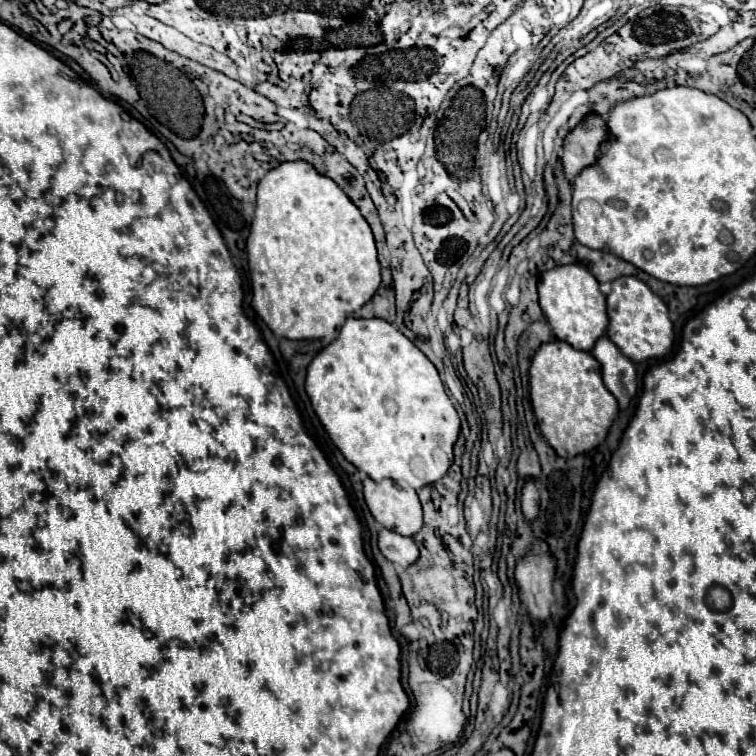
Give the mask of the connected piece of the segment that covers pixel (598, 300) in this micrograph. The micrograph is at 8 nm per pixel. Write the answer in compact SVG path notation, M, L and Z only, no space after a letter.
M565 264L547 270L539 278L539 304L553 334L571 344L575 350L591 350L607 330L607 306L605 296L599 292L599 282L595 276L581 264Z

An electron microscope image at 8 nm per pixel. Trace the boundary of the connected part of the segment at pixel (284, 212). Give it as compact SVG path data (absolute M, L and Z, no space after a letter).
M305 160L279 164L265 174L263 184L265 190L257 190L255 218L247 238L253 286L251 306L277 336L285 336L289 340L335 338L343 322L361 310L381 284L381 266L373 232L345 190Z

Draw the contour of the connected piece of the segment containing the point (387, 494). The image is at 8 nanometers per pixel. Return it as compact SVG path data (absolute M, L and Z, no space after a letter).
M363 476L363 492L373 518L381 526L405 536L413 536L421 530L423 510L413 488L403 490L391 478L375 482L369 476Z

